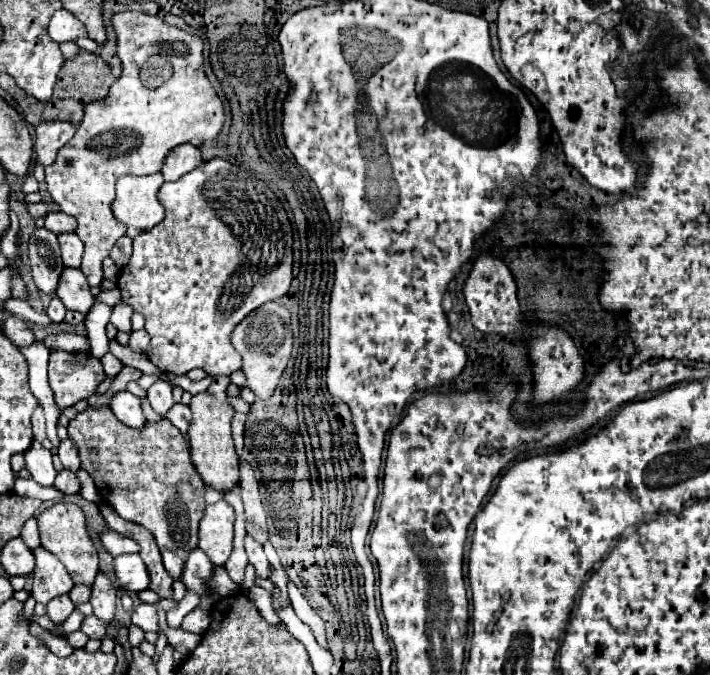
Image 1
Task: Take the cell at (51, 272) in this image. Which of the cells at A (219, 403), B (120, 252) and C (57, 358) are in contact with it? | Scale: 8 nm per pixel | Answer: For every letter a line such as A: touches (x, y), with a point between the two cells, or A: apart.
A: apart
B: apart
C: apart

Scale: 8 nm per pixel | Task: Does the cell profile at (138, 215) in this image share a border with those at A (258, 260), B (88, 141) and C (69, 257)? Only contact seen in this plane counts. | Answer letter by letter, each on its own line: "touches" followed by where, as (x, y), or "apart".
A: touches (164, 212)
B: touches (115, 196)
C: apart

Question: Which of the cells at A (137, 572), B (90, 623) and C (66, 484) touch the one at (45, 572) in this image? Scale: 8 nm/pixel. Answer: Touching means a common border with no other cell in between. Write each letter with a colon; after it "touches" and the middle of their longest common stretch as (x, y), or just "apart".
A: apart
B: apart
C: apart

